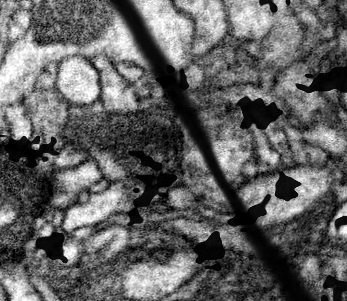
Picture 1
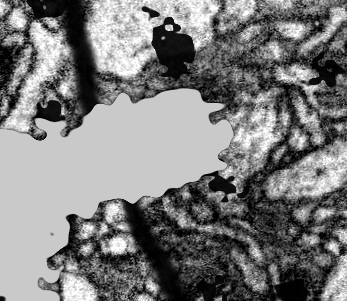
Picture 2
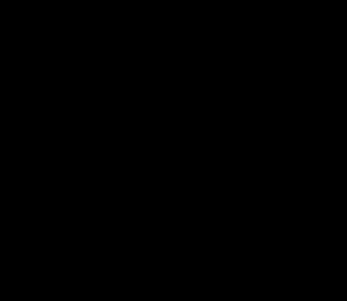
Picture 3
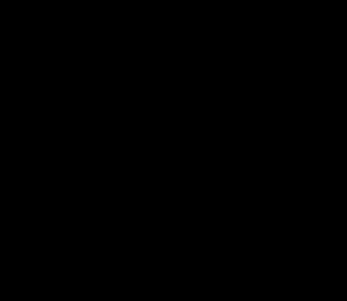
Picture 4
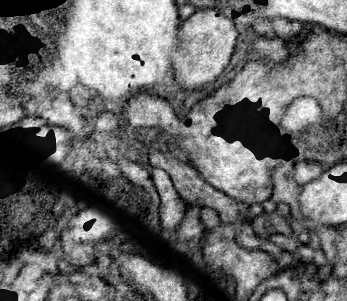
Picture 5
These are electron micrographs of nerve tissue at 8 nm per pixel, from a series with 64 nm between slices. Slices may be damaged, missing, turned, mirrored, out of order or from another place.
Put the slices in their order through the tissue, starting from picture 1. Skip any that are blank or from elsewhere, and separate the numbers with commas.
1, 2, 5

